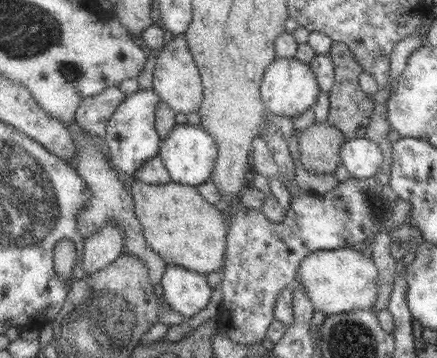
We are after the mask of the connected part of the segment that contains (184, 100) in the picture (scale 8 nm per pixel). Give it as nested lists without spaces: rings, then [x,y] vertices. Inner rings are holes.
[[[186,33],[172,35],[163,47],[163,51],[155,59],[155,72],[152,80],[154,90],[161,99],[168,101],[177,113],[192,114],[199,112],[205,99],[205,88],[202,82],[201,70],[190,51]]]

